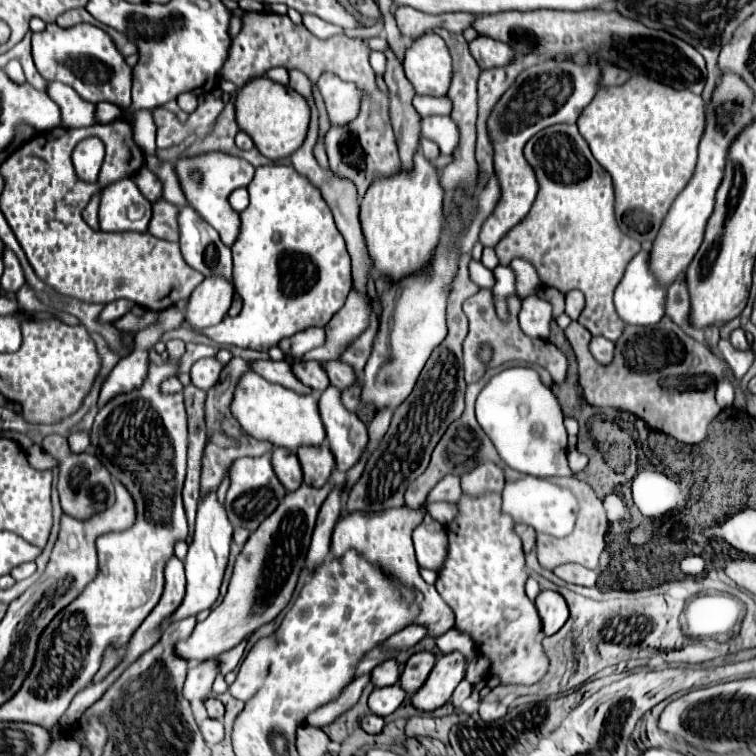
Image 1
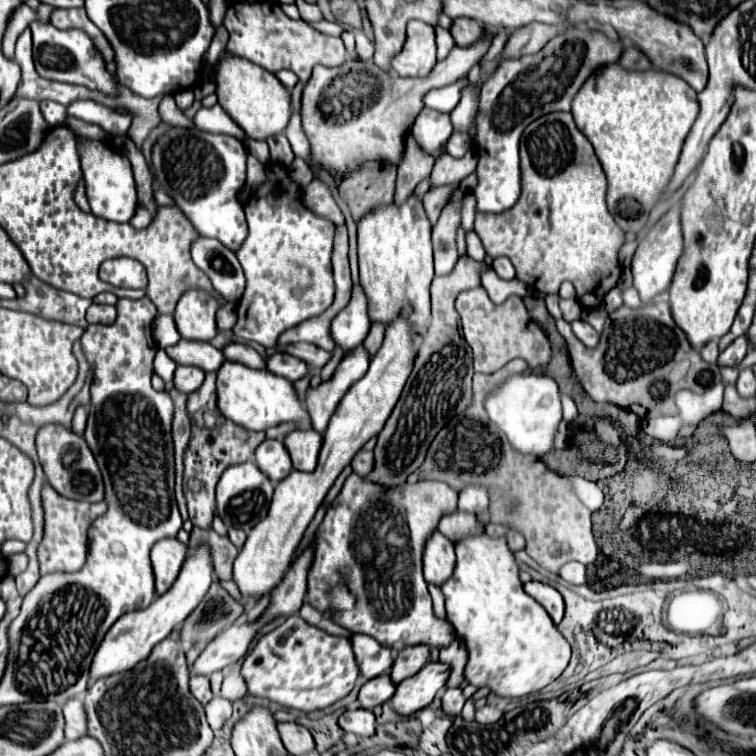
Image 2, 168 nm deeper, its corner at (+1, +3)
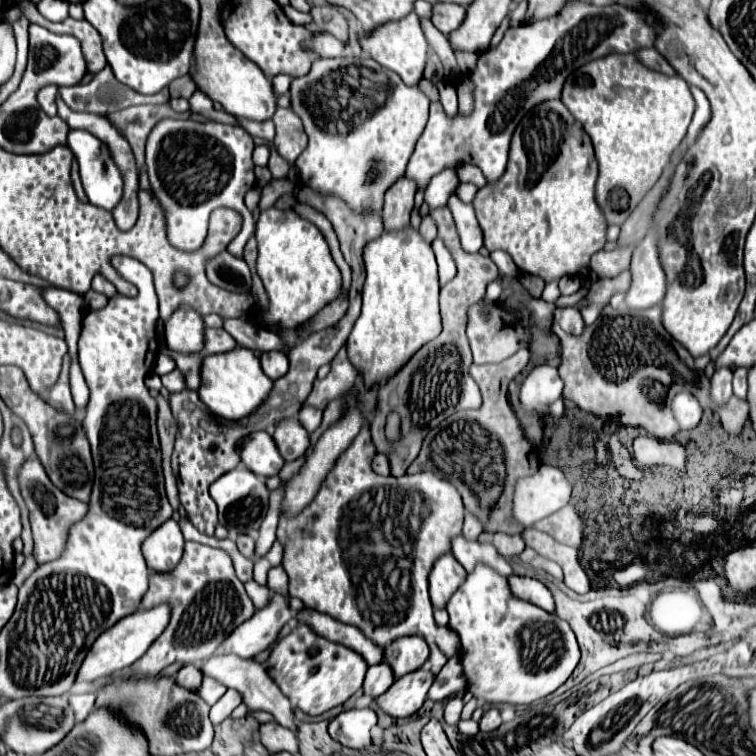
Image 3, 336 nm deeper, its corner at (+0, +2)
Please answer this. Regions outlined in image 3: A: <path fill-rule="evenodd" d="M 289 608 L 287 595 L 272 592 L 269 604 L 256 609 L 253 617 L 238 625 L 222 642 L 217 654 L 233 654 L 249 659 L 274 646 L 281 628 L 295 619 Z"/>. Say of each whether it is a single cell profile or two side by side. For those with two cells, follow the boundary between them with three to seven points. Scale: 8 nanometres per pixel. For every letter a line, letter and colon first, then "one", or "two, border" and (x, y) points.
A: one

